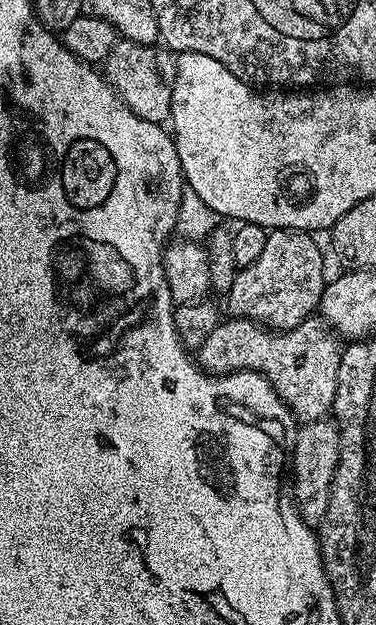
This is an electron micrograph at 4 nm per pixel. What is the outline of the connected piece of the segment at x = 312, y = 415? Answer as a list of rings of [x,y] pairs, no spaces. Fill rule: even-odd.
[[[233,316],[219,321],[212,332],[208,332],[208,340],[196,351],[196,361],[207,374],[232,374],[235,370],[255,370],[262,374],[274,385],[274,394],[294,394],[287,400],[286,406],[298,417],[299,423],[315,422],[326,418],[334,409],[336,400],[336,380],[340,376],[340,360],[343,347],[338,346],[340,338],[331,327],[327,326],[321,317],[306,318],[296,328],[287,330],[271,330],[261,322],[254,322],[251,318],[235,318]]]

